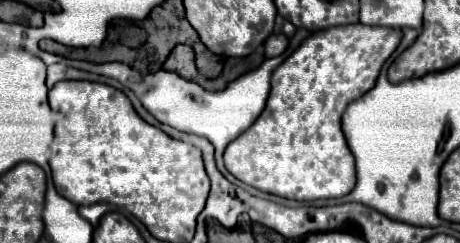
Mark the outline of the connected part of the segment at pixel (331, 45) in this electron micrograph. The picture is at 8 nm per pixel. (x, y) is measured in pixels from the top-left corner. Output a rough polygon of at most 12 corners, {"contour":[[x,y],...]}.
{"contour":[[400,29],[310,35],[224,151],[240,181],[288,199],[356,183],[340,129]]}

